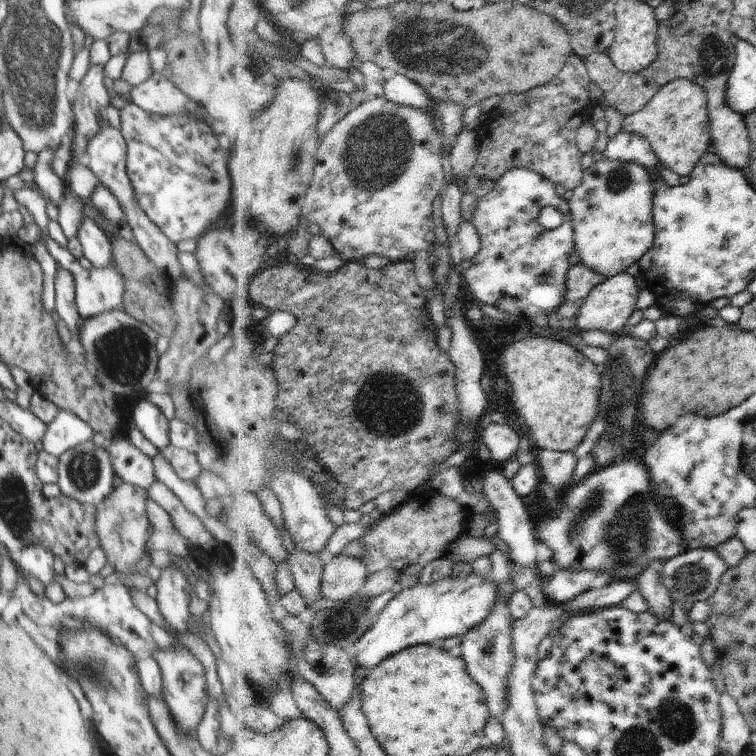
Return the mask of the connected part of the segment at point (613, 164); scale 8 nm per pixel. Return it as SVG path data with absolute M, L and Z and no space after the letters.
M598 157L593 166L586 170L585 183L574 191L570 200L574 226L577 228L576 250L581 262L609 279L626 272L630 266L640 262L652 250L657 239L657 224L654 220L656 198L657 188L654 188L649 168L638 162Z

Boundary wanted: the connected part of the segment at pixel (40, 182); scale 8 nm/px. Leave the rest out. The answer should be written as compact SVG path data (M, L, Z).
M46 148L37 154L37 161L33 168L35 183L40 192L58 206L63 199L63 192L66 185L52 169L52 162L55 158L56 148Z

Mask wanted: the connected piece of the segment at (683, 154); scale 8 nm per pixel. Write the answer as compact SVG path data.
M679 78L662 88L641 111L626 118L624 131L648 138L663 165L685 180L707 153L713 139L706 108L709 108L709 100L702 85Z

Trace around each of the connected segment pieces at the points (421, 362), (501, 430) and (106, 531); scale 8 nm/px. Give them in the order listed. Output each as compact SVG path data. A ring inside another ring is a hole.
M412 259L395 262L392 266L388 266L386 270L368 268L366 262L363 261L345 263L336 272L322 272L316 267L311 268L303 264L295 265L292 263L272 268L267 266L254 279L250 305L270 307L275 311L290 311L298 316L298 326L290 334L281 337L274 350L277 357L274 366L279 386L275 404L278 409L291 417L296 427L309 433L307 439L304 438L303 442L311 449L313 456L323 462L326 470L345 487L344 504L348 507L348 510L362 508L368 502L376 502L377 498L380 498L384 492L396 490L412 494L415 490L422 488L424 482L434 478L438 474L436 471L446 464L446 460L452 454L462 450L464 444L458 440L458 430L460 430L460 422L462 422L462 412L460 412L462 402L460 402L460 394L458 394L457 388L457 366L450 353L442 354L442 350L436 344L438 338L432 338L434 324L429 321L428 294L418 280L416 264Z
M492 423L481 433L481 444L490 451L491 458L498 462L508 462L514 460L520 452L522 438L507 423Z
M117 481L112 492L96 507L96 534L100 548L106 554L107 564L114 566L115 572L132 573L138 571L136 564L144 555L150 538L150 519L146 512L148 493L140 486Z

